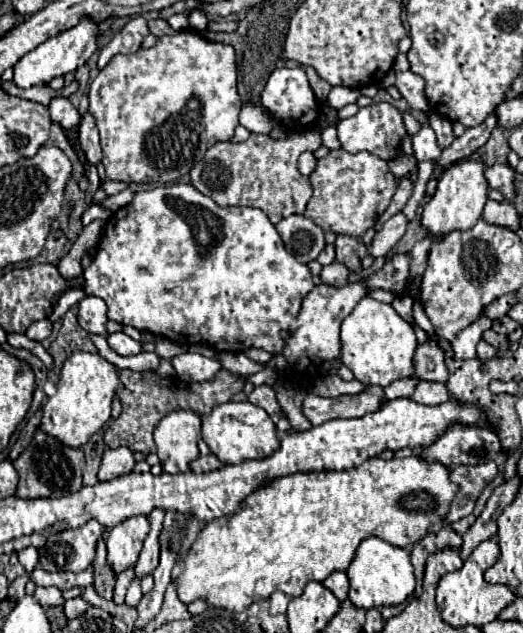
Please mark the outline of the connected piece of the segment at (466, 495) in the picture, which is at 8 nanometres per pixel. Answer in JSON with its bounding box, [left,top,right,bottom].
[449,463,497,521]

